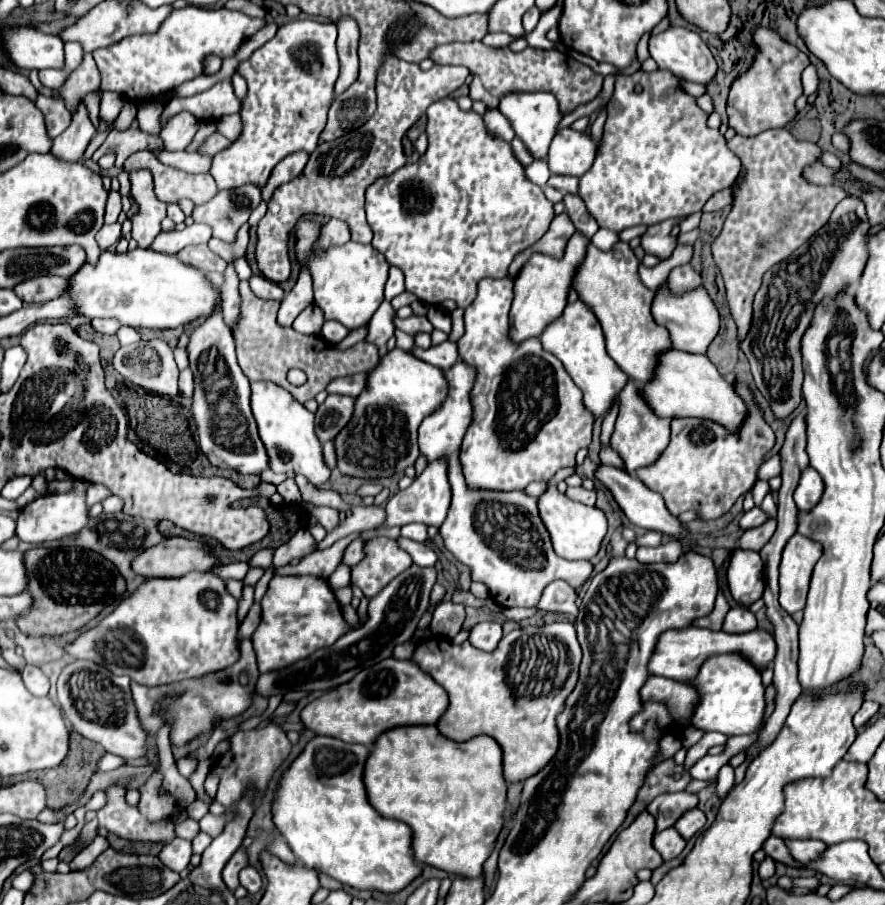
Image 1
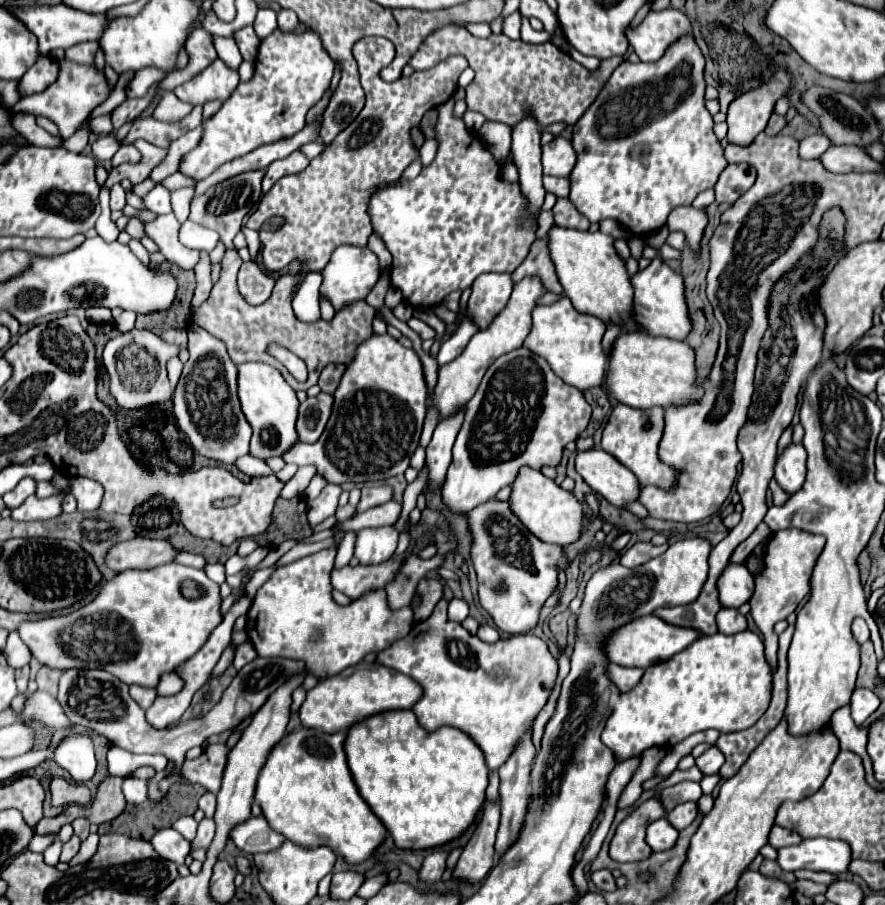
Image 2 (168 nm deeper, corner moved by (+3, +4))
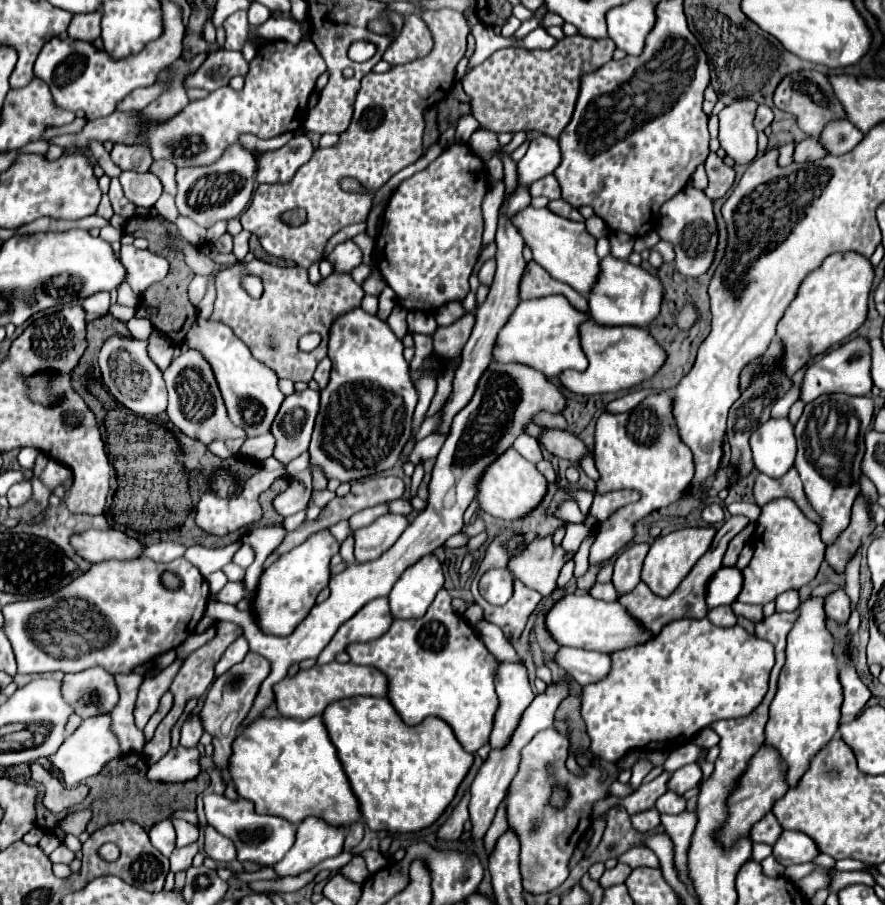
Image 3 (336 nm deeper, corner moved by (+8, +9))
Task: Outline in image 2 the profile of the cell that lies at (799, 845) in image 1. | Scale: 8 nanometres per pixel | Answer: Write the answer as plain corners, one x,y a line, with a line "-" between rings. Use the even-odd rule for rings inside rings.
773,825
771,833
769,833
769,845
773,845
775,849
789,847
789,845
799,845
801,841
803,841
803,837
799,837
795,831
783,829
783,827
777,827
777,825

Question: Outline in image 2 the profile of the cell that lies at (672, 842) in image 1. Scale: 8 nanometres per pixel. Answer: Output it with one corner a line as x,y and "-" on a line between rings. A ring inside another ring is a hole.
665,817
653,821
647,827
647,843
653,851
667,851
675,847
677,837
679,837
679,831
675,831
675,827
671,827
671,823
667,823

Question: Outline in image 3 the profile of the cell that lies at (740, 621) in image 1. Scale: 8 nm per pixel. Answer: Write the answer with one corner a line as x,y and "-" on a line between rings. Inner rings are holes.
718,606
718,608
712,608
708,612
708,618
712,624
716,626
734,626
736,624
736,614
732,612
730,606

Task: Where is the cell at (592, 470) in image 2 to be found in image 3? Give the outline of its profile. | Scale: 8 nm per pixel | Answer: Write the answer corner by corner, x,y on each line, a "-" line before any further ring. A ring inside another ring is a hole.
542,428
540,436
538,436
538,444
542,448
546,448
550,454
558,456
558,458
566,458
570,462
576,462
586,456
586,446
568,430
562,428

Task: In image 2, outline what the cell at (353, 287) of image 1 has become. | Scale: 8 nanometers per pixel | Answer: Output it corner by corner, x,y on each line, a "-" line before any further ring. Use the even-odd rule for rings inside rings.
341,245
333,251
331,261
321,271
323,283
321,283
321,297
325,297
335,311
341,311
343,307
349,307
351,303
357,303
359,299
367,299
375,283
379,281
381,267
377,255
369,247
355,247
355,245

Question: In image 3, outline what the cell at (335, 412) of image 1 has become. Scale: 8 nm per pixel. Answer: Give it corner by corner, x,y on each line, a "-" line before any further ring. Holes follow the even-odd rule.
310,388
284,398
278,416
270,426
270,434
276,438
274,458
288,464
308,450
314,418
318,414
318,402
320,394

